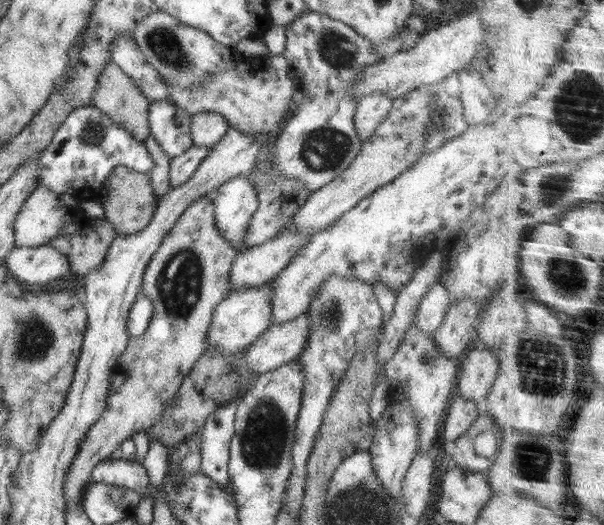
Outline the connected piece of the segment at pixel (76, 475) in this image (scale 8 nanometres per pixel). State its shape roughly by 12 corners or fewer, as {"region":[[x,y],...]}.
{"region":[[208,196],[144,270],[153,305],[110,374],[62,488],[162,417],[206,351],[237,252]]}

